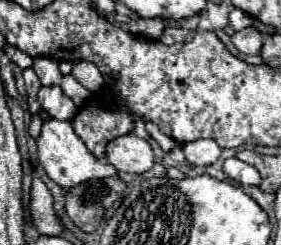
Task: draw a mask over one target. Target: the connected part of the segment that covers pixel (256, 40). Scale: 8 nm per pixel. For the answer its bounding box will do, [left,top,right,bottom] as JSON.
[232,27,262,55]

